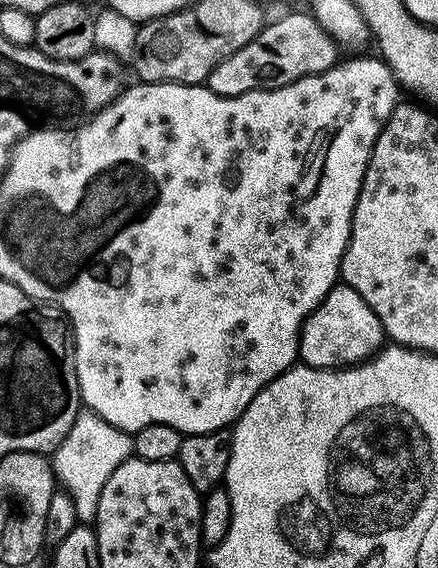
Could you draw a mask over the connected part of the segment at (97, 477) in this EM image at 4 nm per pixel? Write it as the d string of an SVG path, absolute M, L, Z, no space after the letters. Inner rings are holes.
M81 408L63 443L56 446L51 454L52 472L63 492L71 497L76 516L81 522L95 522L106 479L110 479L117 467L133 456L132 438L133 434L124 433L118 427L106 423L91 409Z

